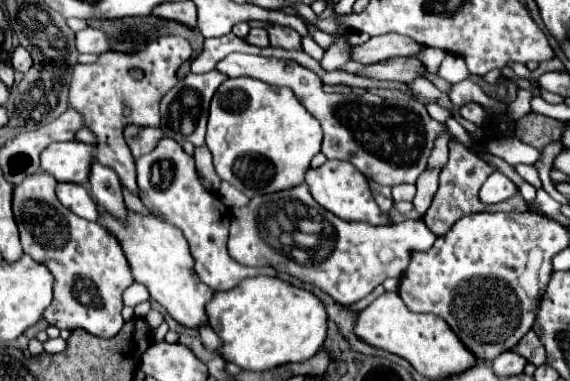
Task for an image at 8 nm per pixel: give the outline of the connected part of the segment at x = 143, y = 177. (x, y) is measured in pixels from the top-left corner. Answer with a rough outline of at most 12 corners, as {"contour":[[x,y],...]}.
{"contour":[[165,137],[135,159],[139,199],[179,227],[213,291],[273,269],[227,253],[229,209]]}

